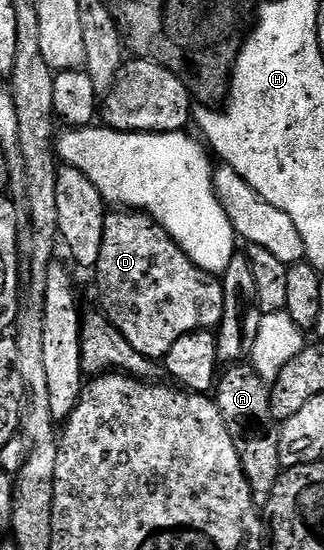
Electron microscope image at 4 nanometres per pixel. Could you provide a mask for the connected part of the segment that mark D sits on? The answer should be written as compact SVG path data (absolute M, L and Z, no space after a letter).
M141 211L107 212L106 218L104 219L104 239L100 243L100 259L96 266L96 274L97 273L98 297L102 300L102 305L100 305L101 312L105 314L107 320L120 331L120 334L124 335L128 343L130 343L140 355L153 359L165 358L166 353L172 351L172 343L176 343L176 339L180 339L189 333L194 333L197 329L217 330L218 325L222 322L222 316L224 315L224 291L222 290L221 280L219 280L215 274L206 273L200 267L196 267L196 263L192 263L192 259L188 259L185 251L171 239L168 231L164 231L164 227L160 227L160 223L153 221L147 213Z

